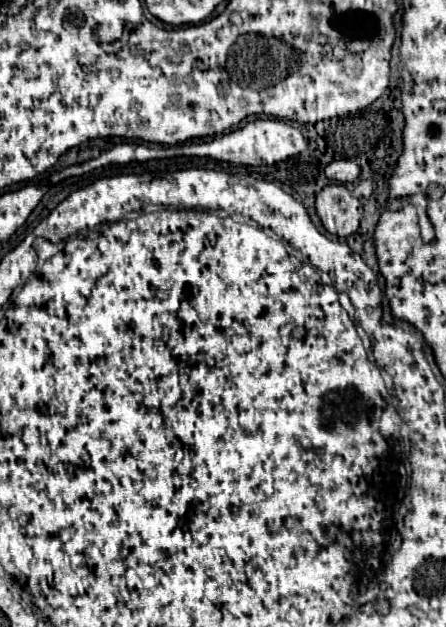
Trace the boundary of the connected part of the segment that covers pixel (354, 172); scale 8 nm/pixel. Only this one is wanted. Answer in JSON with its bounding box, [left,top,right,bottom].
[326,161,362,183]

